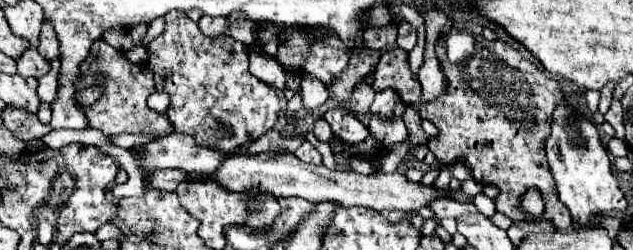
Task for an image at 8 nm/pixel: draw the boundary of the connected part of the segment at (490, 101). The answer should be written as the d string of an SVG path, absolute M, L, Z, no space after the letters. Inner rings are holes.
M482 37L474 41L472 53L452 53L450 59L444 59L444 47L438 45L436 57L442 61L446 77L446 91L436 101L420 103L422 87L412 77L408 55L400 47L382 53L374 73L374 91L394 89L406 105L418 107L420 115L438 127L436 141L428 143L434 157L442 159L442 163L460 161L480 185L496 185L500 189L494 199L498 213L504 213L514 223L550 221L556 231L574 231L570 211L558 201L544 151L544 143L550 135L552 111L564 99L560 83L550 73L526 61L508 43L492 43ZM530 187L538 189L544 199L544 213L538 217L524 213L520 207L520 197Z

